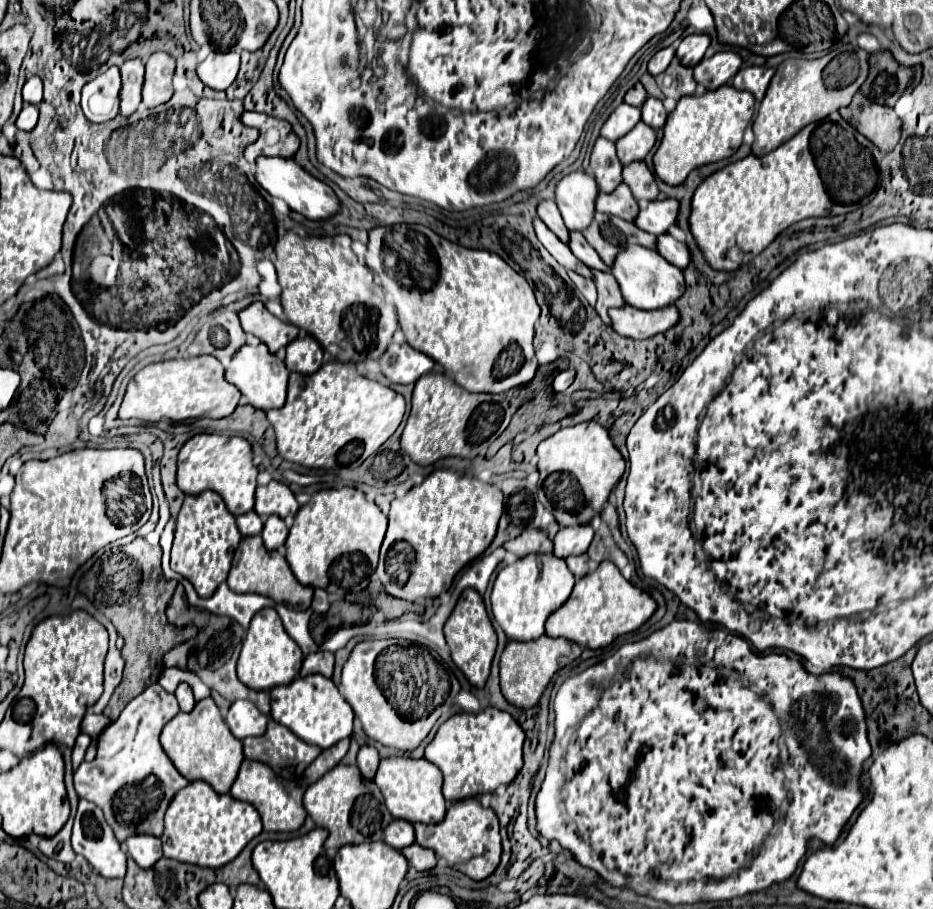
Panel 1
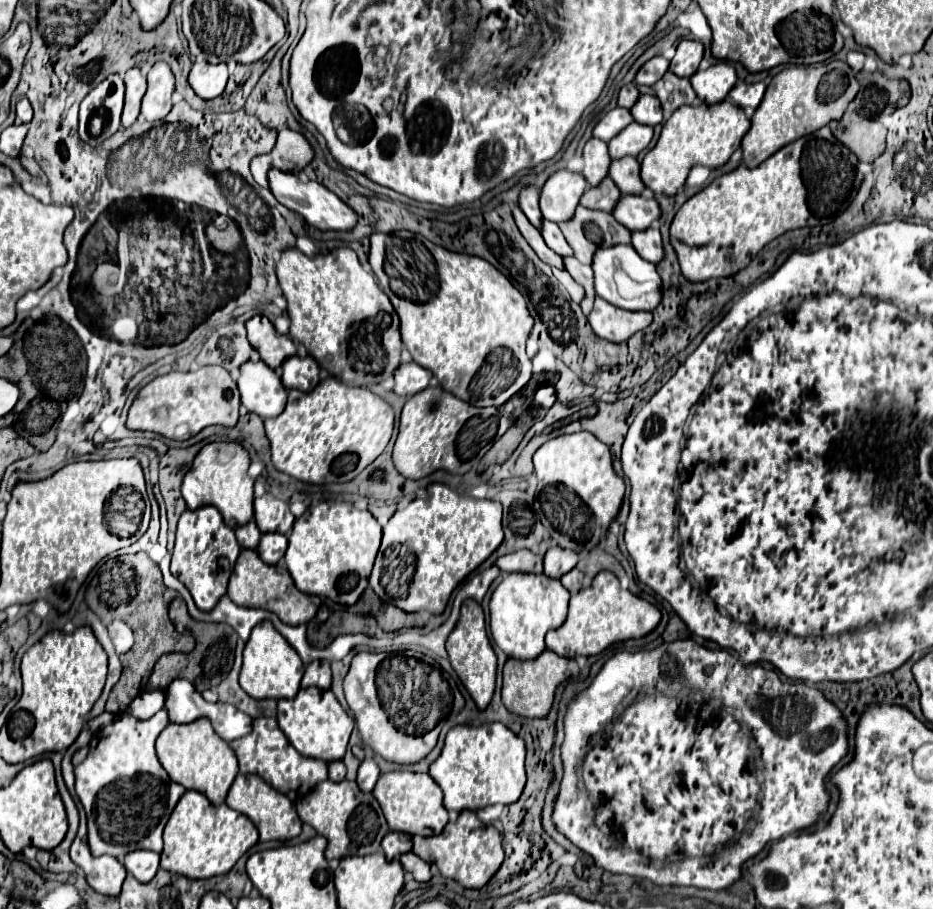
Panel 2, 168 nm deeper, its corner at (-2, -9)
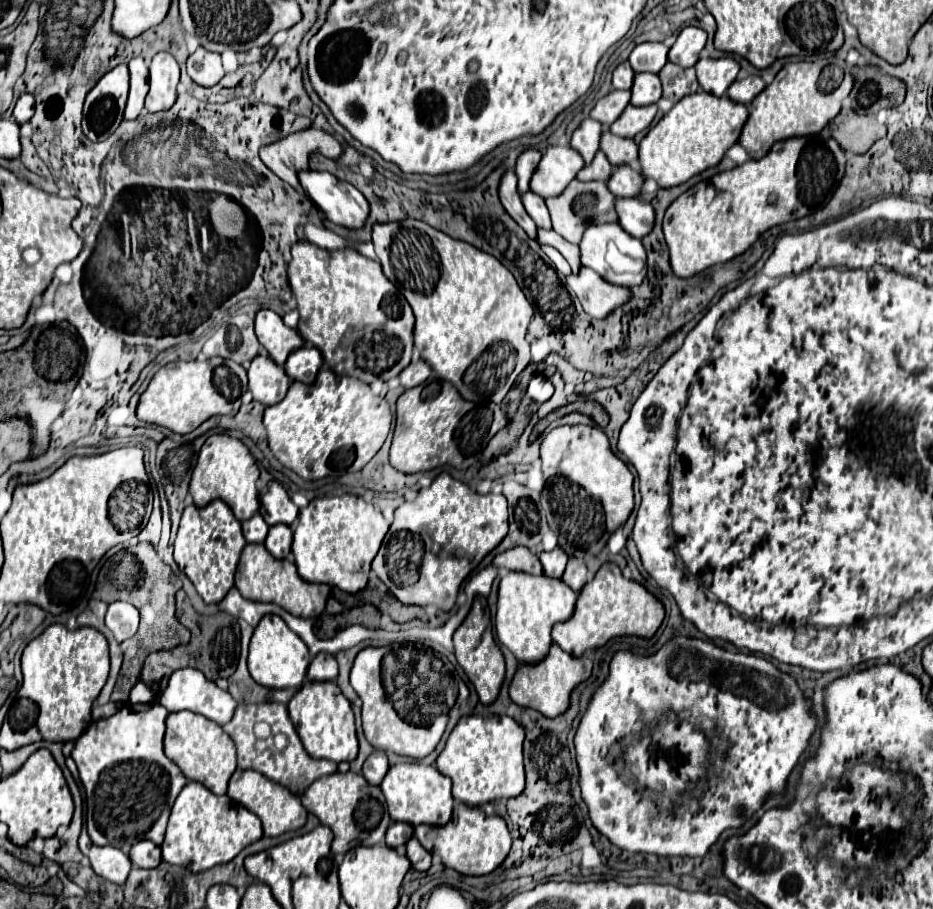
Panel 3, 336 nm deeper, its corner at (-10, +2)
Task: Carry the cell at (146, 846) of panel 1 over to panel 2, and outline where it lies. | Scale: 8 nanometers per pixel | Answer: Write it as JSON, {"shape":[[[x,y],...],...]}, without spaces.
{"shape":[[[147,851],[127,853],[123,865],[125,865],[127,873],[131,873],[137,881],[149,883],[159,869],[159,855],[157,853],[147,853]]]}

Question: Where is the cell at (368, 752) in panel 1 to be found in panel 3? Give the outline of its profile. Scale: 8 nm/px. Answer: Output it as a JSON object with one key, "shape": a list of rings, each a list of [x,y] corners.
{"shape":[[[375,750],[363,764],[363,776],[367,778],[367,782],[379,786],[385,778],[389,770],[389,762],[387,762],[387,754],[383,750]]]}

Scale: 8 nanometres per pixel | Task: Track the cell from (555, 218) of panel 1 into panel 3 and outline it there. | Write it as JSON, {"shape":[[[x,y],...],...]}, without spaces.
{"shape":[[[527,150],[519,156],[517,160],[517,166],[515,166],[515,174],[519,178],[519,192],[521,194],[527,194],[529,188],[529,182],[531,182],[531,174],[535,172],[535,166],[539,164],[539,158],[541,158],[541,152],[539,150]]]}

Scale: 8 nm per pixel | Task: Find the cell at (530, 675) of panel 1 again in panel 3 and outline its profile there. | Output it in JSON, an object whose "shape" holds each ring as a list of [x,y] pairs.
{"shape":[[[551,644],[551,650],[543,662],[537,662],[535,666],[517,666],[517,672],[509,686],[509,696],[519,706],[527,706],[539,710],[547,718],[555,718],[567,710],[571,690],[591,676],[591,668],[593,664],[587,656],[573,656],[561,650],[561,646]]]}

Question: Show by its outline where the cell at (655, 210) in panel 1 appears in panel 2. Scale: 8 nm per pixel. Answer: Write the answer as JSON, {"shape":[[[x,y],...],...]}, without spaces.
{"shape":[[[621,195],[611,215],[627,229],[647,229],[659,219],[659,205],[643,195]]]}

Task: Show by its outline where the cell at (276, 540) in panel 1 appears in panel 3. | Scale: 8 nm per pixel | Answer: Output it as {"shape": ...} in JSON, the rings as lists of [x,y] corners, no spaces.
{"shape":[[[271,526],[265,546],[275,558],[287,558],[291,552],[291,538],[293,532],[289,526]]]}

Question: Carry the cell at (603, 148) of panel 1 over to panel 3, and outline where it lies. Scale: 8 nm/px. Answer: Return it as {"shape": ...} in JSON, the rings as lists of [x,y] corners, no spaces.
{"shape":[[[591,118],[583,120],[571,138],[571,146],[583,156],[585,164],[591,164],[591,158],[599,152],[599,138],[603,134],[603,126]]]}

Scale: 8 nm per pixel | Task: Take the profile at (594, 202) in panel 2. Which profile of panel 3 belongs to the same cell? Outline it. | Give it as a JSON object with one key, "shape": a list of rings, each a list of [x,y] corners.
{"shape":[[[597,152],[595,160],[589,166],[585,166],[577,174],[577,178],[583,180],[583,182],[593,182],[593,180],[607,182],[607,178],[611,178],[611,170],[613,170],[613,166],[607,162],[607,156],[603,152]]]}

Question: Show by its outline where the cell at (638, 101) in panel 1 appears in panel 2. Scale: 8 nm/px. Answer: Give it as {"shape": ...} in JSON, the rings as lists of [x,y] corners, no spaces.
{"shape":[[[627,83],[627,85],[623,85],[623,87],[619,89],[617,105],[619,105],[619,107],[627,107],[627,109],[629,109],[637,99],[639,99],[639,91],[637,91],[635,83]]]}

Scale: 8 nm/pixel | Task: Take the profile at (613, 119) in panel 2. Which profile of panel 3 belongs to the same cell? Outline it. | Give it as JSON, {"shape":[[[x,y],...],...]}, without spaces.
{"shape":[[[613,90],[611,94],[603,96],[595,104],[595,108],[591,110],[589,116],[593,120],[601,122],[605,128],[609,128],[619,118],[619,114],[623,114],[623,110],[629,106],[629,102],[631,102],[631,92],[627,92],[627,90]]]}

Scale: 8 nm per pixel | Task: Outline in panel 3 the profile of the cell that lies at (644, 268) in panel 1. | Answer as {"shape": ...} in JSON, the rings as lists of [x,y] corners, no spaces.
{"shape":[[[619,224],[589,226],[583,234],[579,248],[583,266],[595,270],[601,278],[611,284],[633,288],[641,286],[643,278],[647,276],[647,252],[643,250],[643,244],[637,238],[631,238],[631,234],[627,234]]]}

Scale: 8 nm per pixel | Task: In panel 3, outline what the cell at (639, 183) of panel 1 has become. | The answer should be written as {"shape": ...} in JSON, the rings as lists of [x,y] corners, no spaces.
{"shape":[[[609,130],[603,132],[601,150],[607,154],[607,158],[613,166],[631,164],[633,160],[637,160],[637,154],[639,154],[639,148],[631,138],[619,138],[619,136],[611,134]]]}

